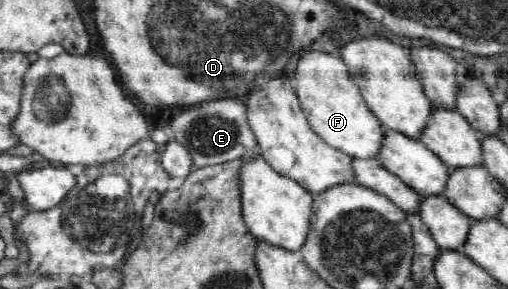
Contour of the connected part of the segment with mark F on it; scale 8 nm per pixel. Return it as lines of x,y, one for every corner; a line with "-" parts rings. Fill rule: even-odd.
328,52
301,53
295,79
297,97
309,125
330,145
360,159
378,157
383,143
383,124
368,108
359,86
351,79
341,56

